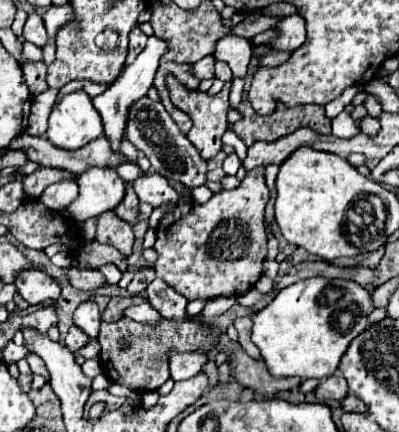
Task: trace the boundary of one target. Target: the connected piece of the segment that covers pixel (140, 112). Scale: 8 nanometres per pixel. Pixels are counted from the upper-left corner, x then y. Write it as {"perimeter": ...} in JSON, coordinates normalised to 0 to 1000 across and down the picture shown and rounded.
{"perimeter":[[[371,222],[346,231],[321,264],[321,292],[316,292],[316,319],[376,370],[381,394],[421,417],[456,421],[471,435],[496,435],[516,426],[516,375],[501,366],[481,329],[446,301],[446,292],[431,282],[426,264],[411,255],[401,236],[381,236]]]}

